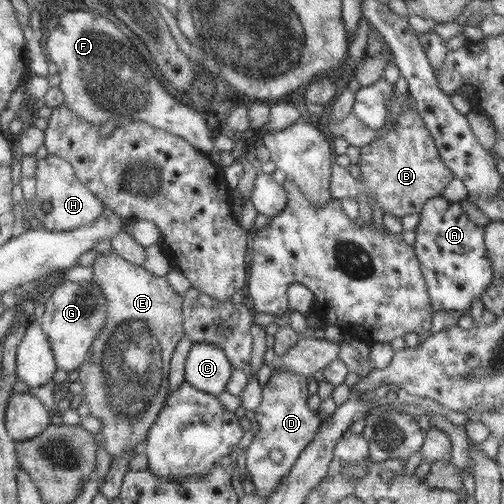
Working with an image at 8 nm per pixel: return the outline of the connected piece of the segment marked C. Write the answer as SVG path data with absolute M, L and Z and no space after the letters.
M194 343L185 364L185 382L196 390L220 397L230 381L232 364L226 353L210 343Z

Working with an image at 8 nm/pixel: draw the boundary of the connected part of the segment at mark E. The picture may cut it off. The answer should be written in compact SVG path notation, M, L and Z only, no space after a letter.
M118 253L98 254L92 267L93 280L101 286L107 298L109 316L105 328L99 330L86 361L80 366L79 382L84 386L90 416L102 422L99 439L104 441L105 451L112 456L113 462L117 456L132 453L144 445L160 410L166 406L172 355L185 335L183 296L170 287L165 276L156 276L144 266L128 262Z

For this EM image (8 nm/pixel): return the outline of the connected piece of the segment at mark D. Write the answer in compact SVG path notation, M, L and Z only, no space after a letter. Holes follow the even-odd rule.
M275 370L268 383L263 387L262 403L253 413L260 430L254 435L254 440L247 447L247 468L256 487L256 496L269 498L278 488L281 480L288 476L292 465L304 448L316 438L322 420L316 411L312 412L308 407L308 384L310 379L300 374L294 374L290 370ZM272 449L282 451L283 459L280 463L270 460Z

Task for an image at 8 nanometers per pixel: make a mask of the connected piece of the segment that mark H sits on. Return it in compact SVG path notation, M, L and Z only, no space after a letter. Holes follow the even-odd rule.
M48 154L45 159L39 159L37 170L37 195L33 201L36 224L50 230L69 231L81 226L91 225L100 218L105 204L87 186L80 182L75 167L60 155ZM46 202L53 203L50 210L46 210Z

